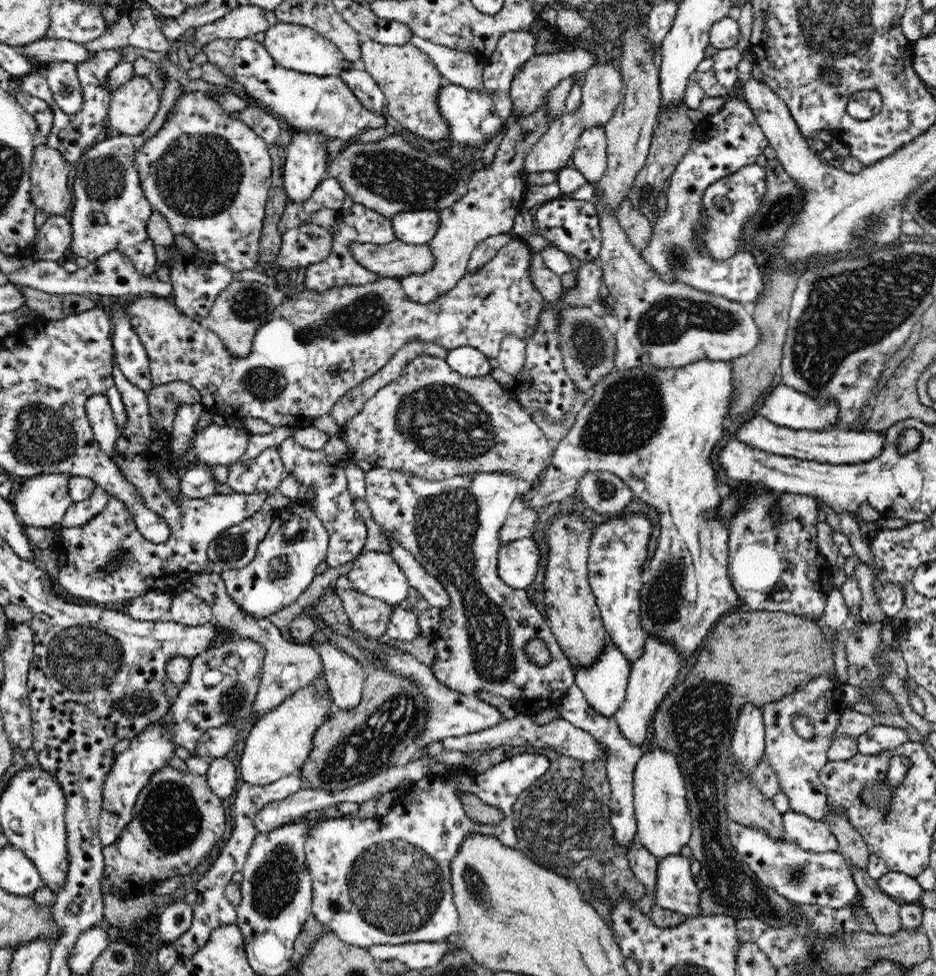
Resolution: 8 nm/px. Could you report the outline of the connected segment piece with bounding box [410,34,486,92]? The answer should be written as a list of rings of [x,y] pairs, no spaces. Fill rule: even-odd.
[[[412,34],[410,40],[416,48],[427,54],[440,74],[452,84],[467,90],[485,90],[483,84],[484,62],[473,54],[442,46]]]

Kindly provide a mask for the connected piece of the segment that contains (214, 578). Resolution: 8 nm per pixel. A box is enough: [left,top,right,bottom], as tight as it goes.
[184,564,323,721]

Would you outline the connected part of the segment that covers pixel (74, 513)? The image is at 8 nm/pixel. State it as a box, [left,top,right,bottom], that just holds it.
[60,484,108,528]

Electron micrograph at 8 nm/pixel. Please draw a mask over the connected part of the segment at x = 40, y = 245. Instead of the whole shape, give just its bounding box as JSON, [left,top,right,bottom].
[34,214,72,261]

